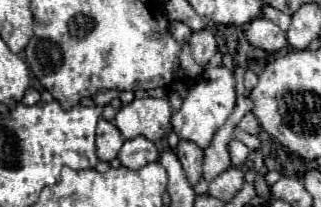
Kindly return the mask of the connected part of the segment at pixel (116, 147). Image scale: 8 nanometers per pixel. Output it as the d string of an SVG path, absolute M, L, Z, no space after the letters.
M101 118L97 124L97 158L101 162L111 162L119 154L123 142L125 138L121 136L119 128Z

